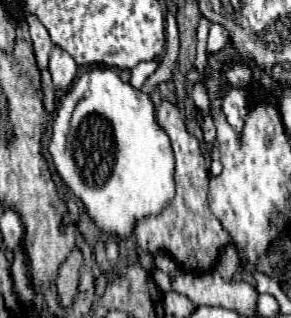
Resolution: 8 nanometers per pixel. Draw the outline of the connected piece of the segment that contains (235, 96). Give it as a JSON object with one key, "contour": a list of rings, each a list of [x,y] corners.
{"contour":[[[229,90],[225,94],[225,100],[223,100],[223,112],[227,116],[227,122],[237,130],[241,132],[243,128],[243,118],[249,110],[249,94],[245,90]]]}

